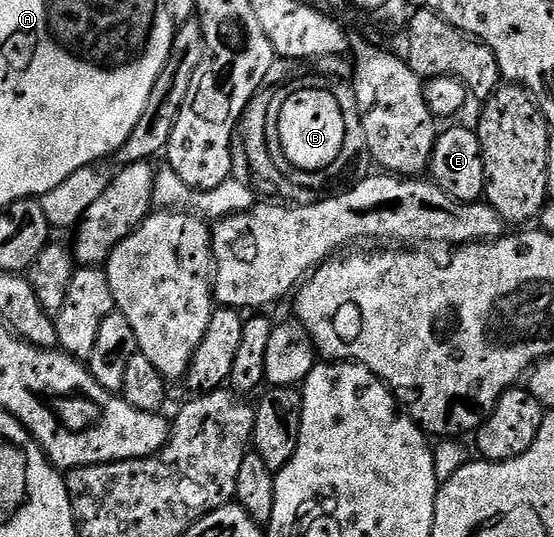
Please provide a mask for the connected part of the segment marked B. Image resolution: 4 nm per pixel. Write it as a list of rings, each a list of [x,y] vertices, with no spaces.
[[[327,88],[301,90],[285,100],[281,108],[279,130],[283,157],[288,163],[292,162],[296,171],[326,169],[337,160],[345,139],[345,123],[340,105]]]

